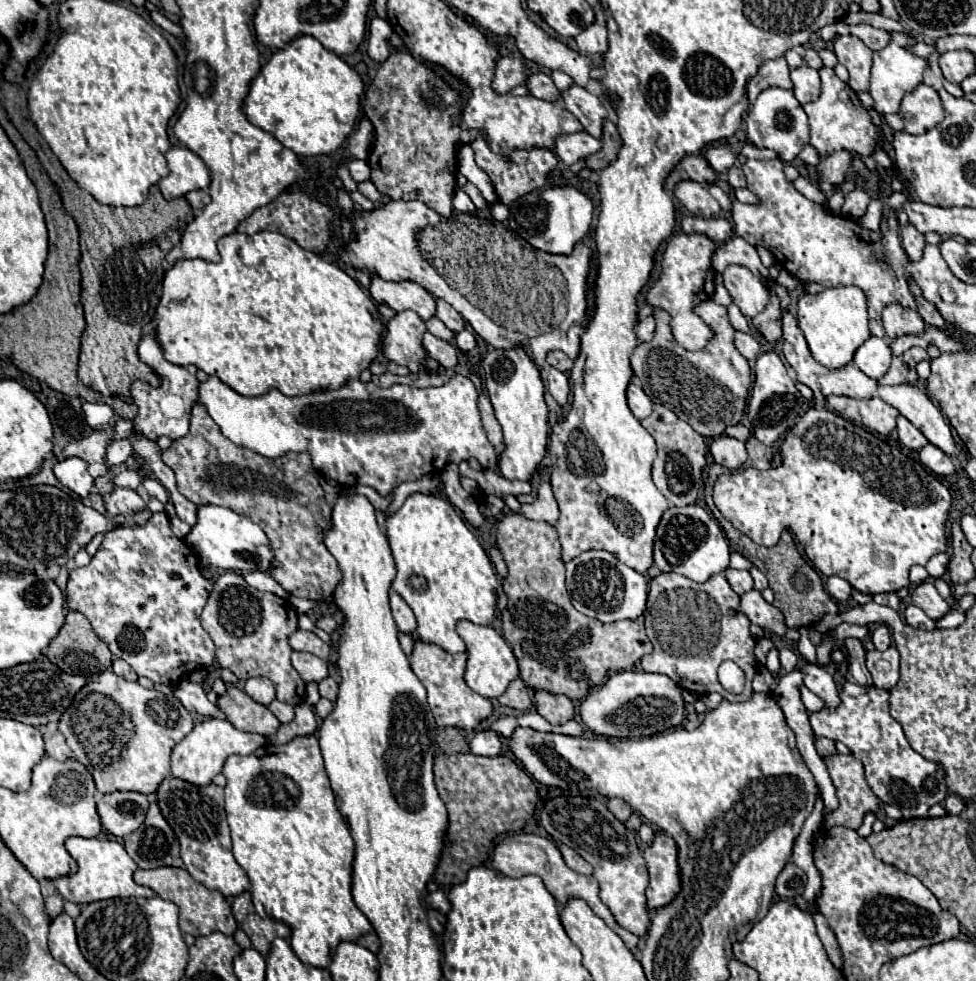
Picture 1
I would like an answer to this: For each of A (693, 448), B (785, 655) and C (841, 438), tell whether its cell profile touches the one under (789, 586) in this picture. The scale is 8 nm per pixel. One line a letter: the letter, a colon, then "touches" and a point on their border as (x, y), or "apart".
A: touches (704, 478)
B: apart
C: touches (761, 544)

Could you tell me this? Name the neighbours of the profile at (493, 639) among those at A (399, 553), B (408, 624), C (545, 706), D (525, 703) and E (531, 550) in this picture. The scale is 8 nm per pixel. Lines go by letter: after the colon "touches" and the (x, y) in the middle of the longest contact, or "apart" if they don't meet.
A: touches (470, 622)
B: apart
C: apart
D: touches (506, 687)
E: touches (512, 651)

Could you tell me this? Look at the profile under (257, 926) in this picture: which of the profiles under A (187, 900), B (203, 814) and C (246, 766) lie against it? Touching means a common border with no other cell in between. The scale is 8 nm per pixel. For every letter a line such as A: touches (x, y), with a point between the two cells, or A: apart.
A: touches (233, 914)
B: touches (239, 894)
C: touches (255, 910)

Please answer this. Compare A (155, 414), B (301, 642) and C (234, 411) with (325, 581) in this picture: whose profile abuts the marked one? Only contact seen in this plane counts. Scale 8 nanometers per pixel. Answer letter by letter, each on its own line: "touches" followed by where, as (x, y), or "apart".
A: touches (189, 423)
B: apart
C: touches (251, 448)

